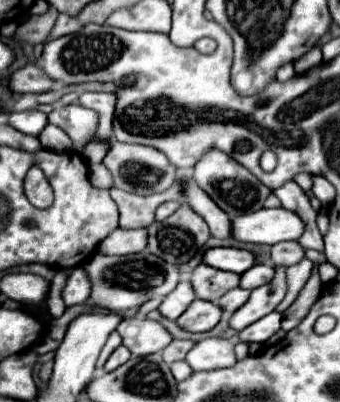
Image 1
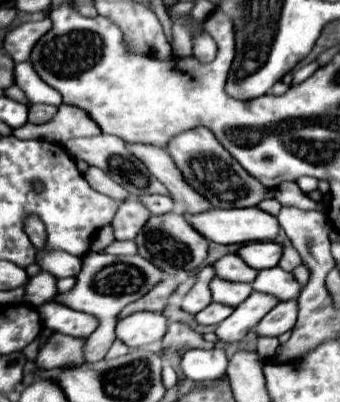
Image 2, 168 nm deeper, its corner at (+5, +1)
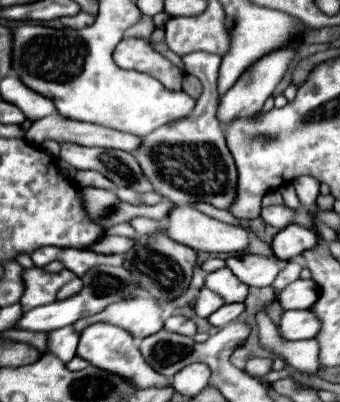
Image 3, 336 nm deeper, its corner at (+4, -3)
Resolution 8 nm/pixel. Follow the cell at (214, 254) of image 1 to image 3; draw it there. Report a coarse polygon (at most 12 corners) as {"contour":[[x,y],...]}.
{"contour":[[289,224],[273,238],[277,260],[315,248],[311,228]]}

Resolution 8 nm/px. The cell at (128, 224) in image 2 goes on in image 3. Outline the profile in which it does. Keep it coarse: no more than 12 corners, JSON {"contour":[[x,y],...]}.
{"contour":[[101,236],[87,250],[97,254],[125,254],[133,240]]}

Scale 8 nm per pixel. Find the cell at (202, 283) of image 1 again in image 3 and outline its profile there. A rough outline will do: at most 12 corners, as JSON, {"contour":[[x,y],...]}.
{"contour":[[269,256],[227,258],[247,286],[271,286],[281,262]]}

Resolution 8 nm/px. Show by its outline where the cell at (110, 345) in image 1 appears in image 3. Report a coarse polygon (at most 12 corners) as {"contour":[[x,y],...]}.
{"contour":[[71,326],[49,332],[49,352],[69,362],[79,336]]}

